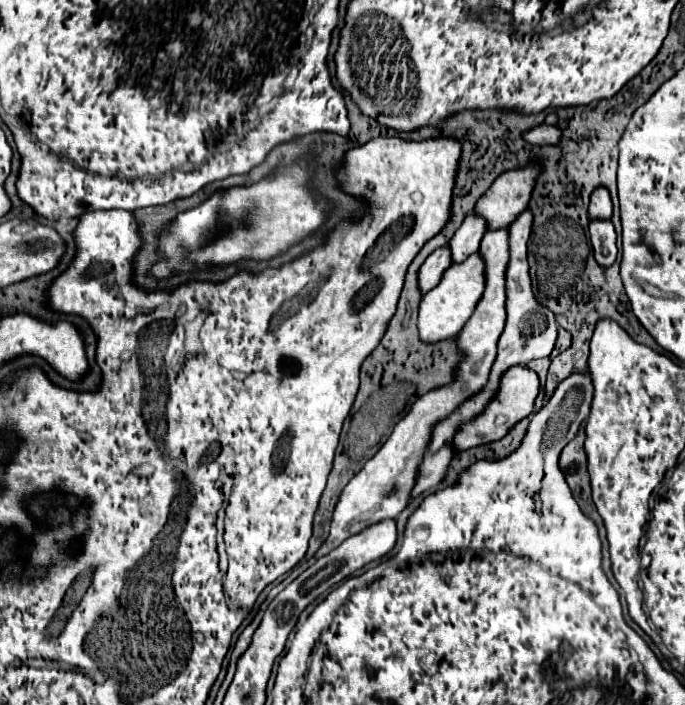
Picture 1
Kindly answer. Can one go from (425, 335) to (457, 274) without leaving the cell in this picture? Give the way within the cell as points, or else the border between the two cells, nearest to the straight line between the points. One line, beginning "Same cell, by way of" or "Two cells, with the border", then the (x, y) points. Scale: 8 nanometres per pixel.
Same cell, by way of (441, 315)

